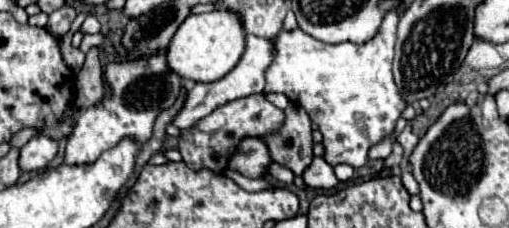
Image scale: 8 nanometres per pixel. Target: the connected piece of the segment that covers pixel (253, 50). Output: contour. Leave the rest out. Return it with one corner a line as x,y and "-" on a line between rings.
247,35
247,47
245,53
241,57
241,61
235,65
235,69
231,69
225,77
211,81
211,83
195,83
191,91
187,91
187,101
181,109
181,113
175,117
173,125
183,129
191,129
197,121
201,121
203,117
207,117
213,109
233,101
233,99
241,99
241,97
249,97
253,93
263,93
265,89
265,71
271,65
271,61
275,59
275,41
273,39
263,39
263,37
255,37
255,35

